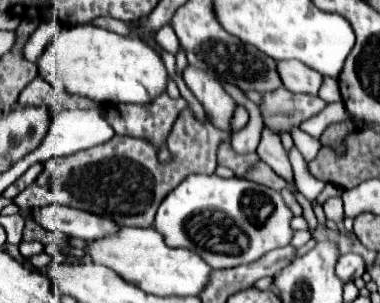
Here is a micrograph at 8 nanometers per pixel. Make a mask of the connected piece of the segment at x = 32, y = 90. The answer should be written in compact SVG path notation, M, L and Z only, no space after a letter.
M36 78L36 80L32 80L32 84L28 84L24 90L22 90L22 94L18 96L18 104L20 106L42 106L42 80L44 78Z

